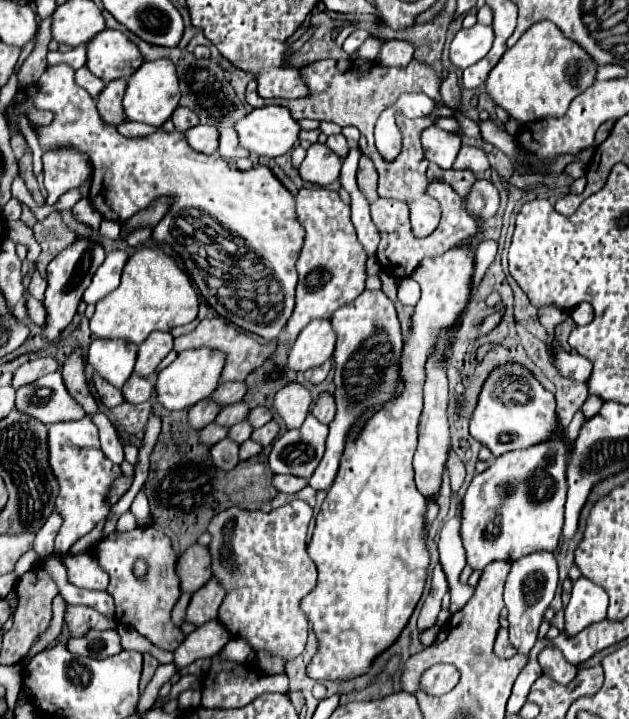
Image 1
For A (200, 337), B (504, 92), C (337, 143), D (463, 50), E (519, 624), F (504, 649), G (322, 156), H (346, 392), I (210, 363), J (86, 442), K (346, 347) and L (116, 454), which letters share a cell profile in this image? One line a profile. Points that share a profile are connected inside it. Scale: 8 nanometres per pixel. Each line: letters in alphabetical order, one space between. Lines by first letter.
A
B
C
D
E
F
G
H K
I
J
L

